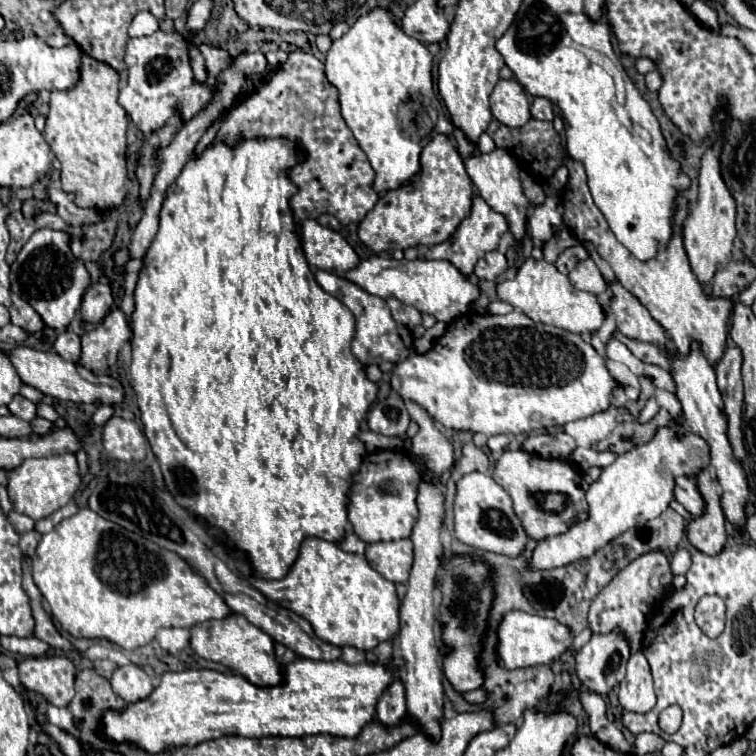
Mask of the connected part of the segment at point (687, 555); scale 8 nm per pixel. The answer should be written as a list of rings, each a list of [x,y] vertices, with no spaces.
[[[677,548],[673,558],[671,558],[671,572],[677,574],[685,574],[691,566],[691,552],[687,548]]]

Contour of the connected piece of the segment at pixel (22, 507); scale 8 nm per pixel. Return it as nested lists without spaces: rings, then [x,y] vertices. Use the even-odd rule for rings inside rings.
[[[57,454],[49,458],[29,458],[17,470],[9,474],[7,492],[17,512],[31,516],[33,520],[41,520],[55,510],[63,508],[69,500],[73,500],[75,492],[81,486],[79,464],[75,454]]]

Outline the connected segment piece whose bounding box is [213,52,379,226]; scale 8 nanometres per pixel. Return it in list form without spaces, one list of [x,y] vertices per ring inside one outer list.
[[[291,52],[289,60],[257,90],[253,90],[245,100],[241,100],[237,106],[231,106],[223,114],[219,114],[221,126],[215,134],[213,142],[225,142],[227,146],[235,148],[241,140],[265,140],[265,138],[287,138],[295,144],[299,152],[305,154],[305,160],[295,164],[289,170],[289,180],[297,186],[297,194],[289,200],[289,208],[293,212],[295,220],[307,220],[317,218],[321,214],[333,214],[343,226],[357,224],[365,218],[365,214],[377,204],[379,196],[373,190],[373,178],[375,172],[353,138],[351,130],[347,128],[345,120],[339,112],[337,102],[337,90],[327,82],[323,72],[323,62],[319,62],[313,54],[307,52]]]

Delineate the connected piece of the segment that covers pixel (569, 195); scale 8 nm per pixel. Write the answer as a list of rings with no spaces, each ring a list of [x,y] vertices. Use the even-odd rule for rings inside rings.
[[[571,158],[567,162],[567,168],[569,168],[569,182],[567,182],[565,196],[561,196],[561,202],[565,206],[565,224],[577,236],[577,240],[581,240],[581,242],[589,240],[595,244],[597,252],[611,264],[617,280],[629,292],[633,292],[641,300],[641,304],[649,310],[649,314],[669,332],[671,340],[675,342],[675,346],[681,354],[689,352],[691,340],[699,340],[701,352],[705,354],[709,364],[715,366],[725,352],[727,322],[729,322],[729,314],[733,308],[733,300],[709,296],[705,292],[703,284],[693,274],[693,270],[689,270],[689,258],[685,258],[685,246],[681,242],[683,222],[689,214],[689,200],[683,194],[677,194],[677,198],[675,198],[677,208],[675,208],[675,218],[673,218],[673,238],[669,240],[665,250],[661,250],[655,258],[643,262],[643,260],[637,260],[609,230],[605,216],[595,206],[595,202],[589,194],[585,168],[581,166],[581,162]]]

